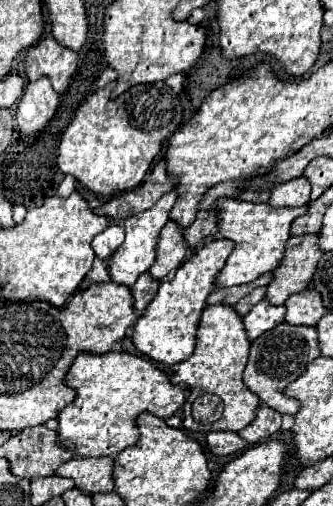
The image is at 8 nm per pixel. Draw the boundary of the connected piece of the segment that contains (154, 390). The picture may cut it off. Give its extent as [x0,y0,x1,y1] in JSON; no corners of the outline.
[57,351,189,457]

